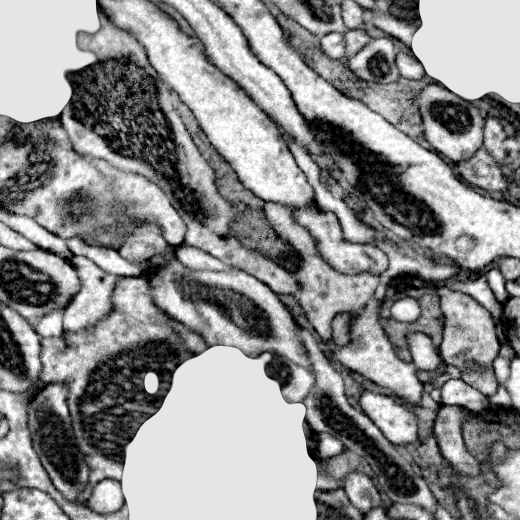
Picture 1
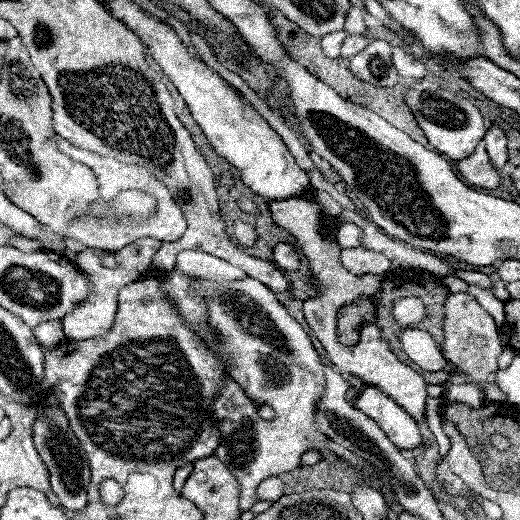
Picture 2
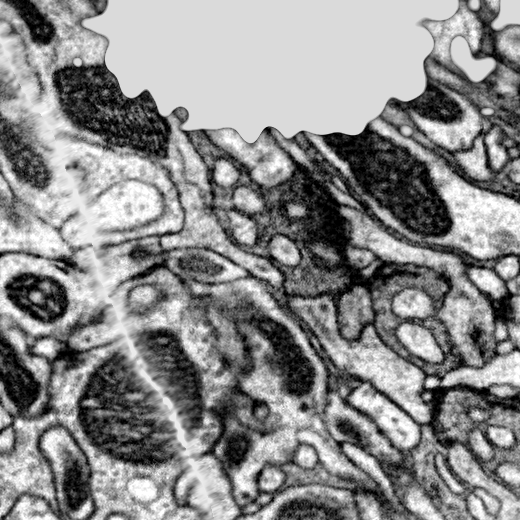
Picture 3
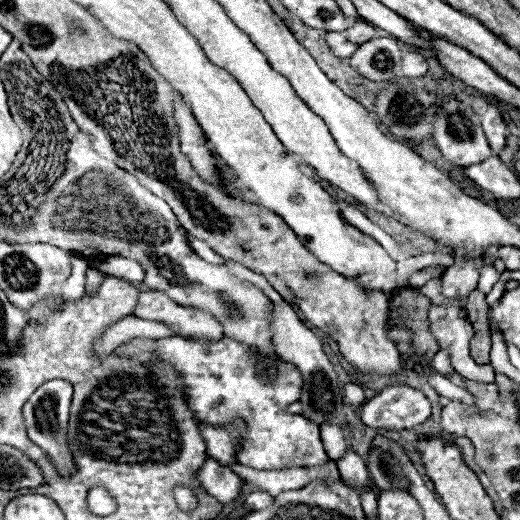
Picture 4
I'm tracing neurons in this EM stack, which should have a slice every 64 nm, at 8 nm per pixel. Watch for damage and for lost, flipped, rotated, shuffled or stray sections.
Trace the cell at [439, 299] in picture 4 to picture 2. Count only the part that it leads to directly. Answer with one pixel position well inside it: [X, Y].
[471, 329]

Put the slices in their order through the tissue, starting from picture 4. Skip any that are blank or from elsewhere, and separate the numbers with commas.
4, 1, 2, 3

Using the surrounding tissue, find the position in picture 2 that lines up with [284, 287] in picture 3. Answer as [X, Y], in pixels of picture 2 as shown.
[287, 292]

